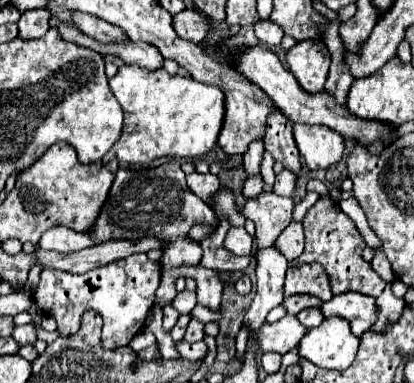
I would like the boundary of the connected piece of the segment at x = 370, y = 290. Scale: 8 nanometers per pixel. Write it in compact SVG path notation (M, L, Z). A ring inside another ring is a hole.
M331 196L319 198L315 206L309 208L309 212L303 218L303 228L305 228L305 250L299 258L291 260L289 266L319 262L331 280L333 294L361 292L377 298L385 290L387 284L379 278L379 274L371 268L371 264L361 256L365 248L365 240L359 234L355 222L339 208L339 204L333 202Z

